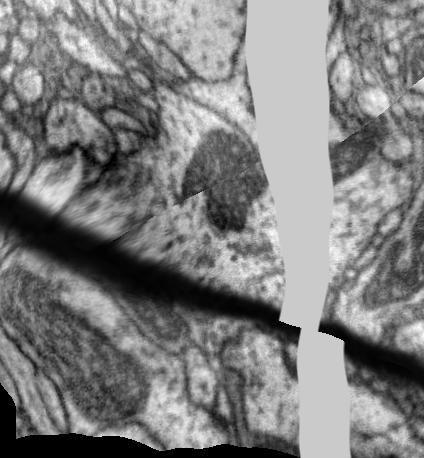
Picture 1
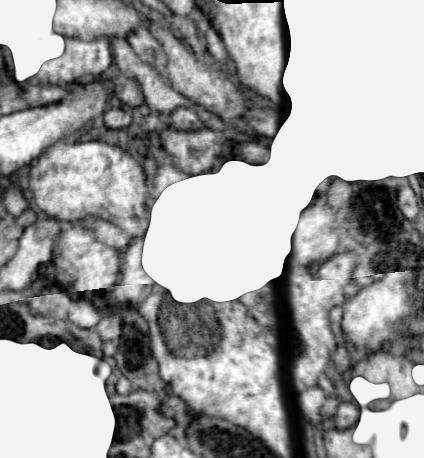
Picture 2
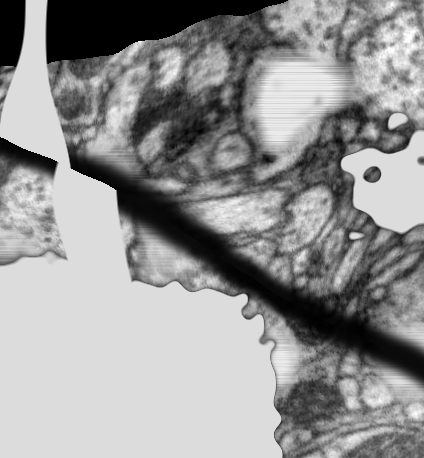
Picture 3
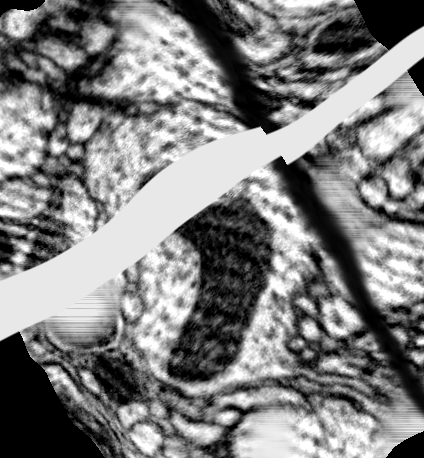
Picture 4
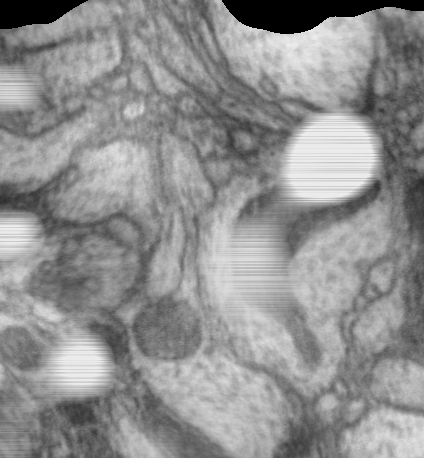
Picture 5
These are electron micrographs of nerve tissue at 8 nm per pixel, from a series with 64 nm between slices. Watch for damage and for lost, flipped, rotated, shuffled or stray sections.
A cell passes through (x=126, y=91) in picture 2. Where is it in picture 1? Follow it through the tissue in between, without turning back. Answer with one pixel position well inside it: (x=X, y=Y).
(x=30, y=29)

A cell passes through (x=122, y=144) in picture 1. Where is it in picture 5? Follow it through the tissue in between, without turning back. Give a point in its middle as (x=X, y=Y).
(x=211, y=136)

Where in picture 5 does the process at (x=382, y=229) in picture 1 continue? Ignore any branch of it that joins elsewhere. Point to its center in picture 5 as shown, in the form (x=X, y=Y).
(x=382, y=275)

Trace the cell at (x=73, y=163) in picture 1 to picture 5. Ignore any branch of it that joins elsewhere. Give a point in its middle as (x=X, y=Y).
(x=166, y=267)

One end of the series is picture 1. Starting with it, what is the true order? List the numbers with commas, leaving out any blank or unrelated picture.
1, 3, 4, 5, 2

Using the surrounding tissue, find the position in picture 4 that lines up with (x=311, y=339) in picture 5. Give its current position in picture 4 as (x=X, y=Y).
(x=117, y=175)

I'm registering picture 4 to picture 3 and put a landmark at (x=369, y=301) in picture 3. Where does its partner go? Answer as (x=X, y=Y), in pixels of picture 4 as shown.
(x=348, y=404)

